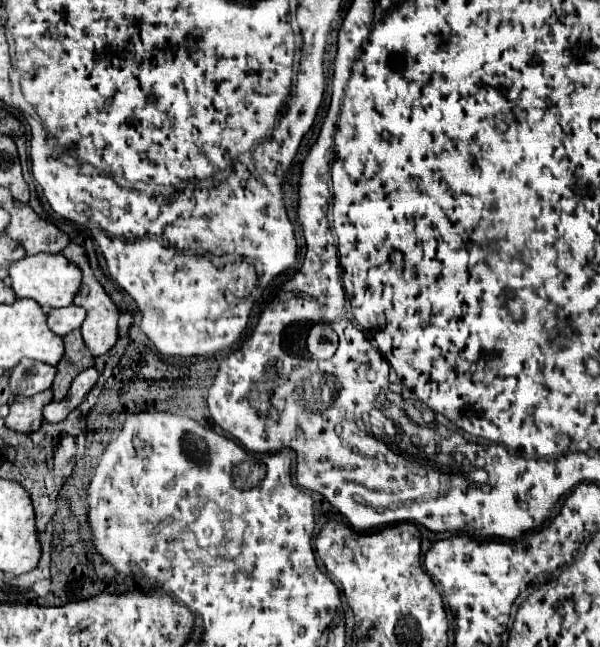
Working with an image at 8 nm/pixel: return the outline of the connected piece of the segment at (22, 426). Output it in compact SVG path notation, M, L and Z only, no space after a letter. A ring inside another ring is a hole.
M52 390L38 392L34 396L16 396L10 404L6 426L16 432L34 432L42 424L42 408L52 402Z

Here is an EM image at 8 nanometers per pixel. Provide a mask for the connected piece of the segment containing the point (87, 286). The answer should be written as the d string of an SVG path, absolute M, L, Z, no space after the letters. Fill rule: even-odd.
M70 244L70 246L66 246L66 248L62 250L62 254L64 254L70 262L78 264L80 270L82 270L82 274L84 274L84 278L82 278L82 288L84 288L84 290L80 290L78 300L74 300L76 304L84 306L86 312L88 312L86 322L82 324L80 330L82 330L84 342L86 342L86 346L90 348L90 352L92 352L94 356L102 356L102 354L106 354L106 352L116 344L116 340L118 340L118 308L116 308L116 304L112 302L112 298L106 294L106 290L100 286L100 282L96 280L92 268L90 268L90 260L88 260L88 256L86 256L86 250L84 250L82 246Z

